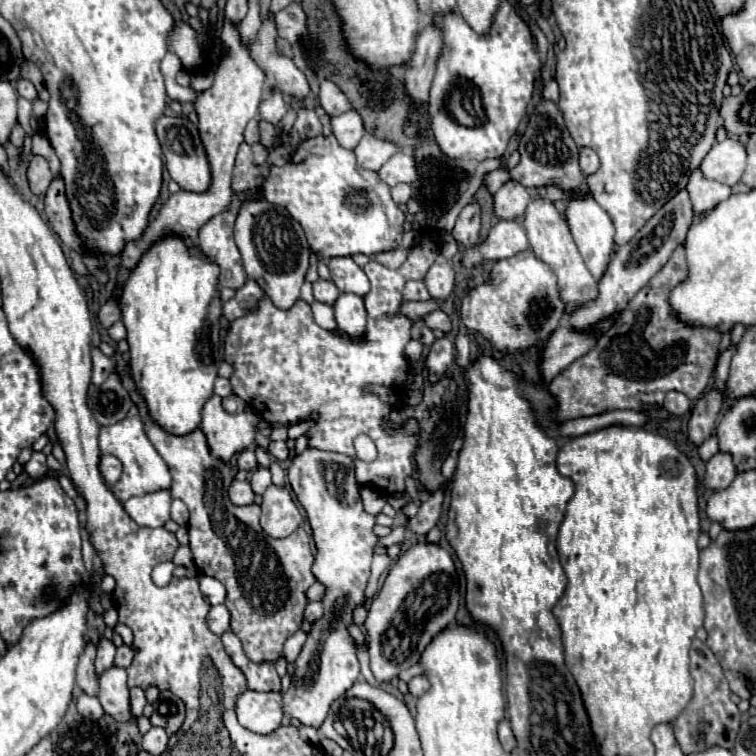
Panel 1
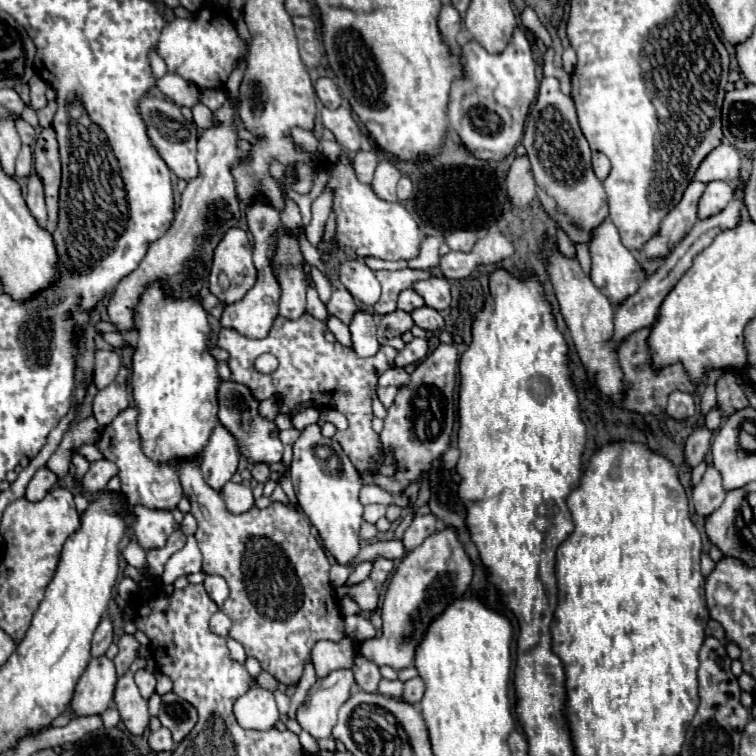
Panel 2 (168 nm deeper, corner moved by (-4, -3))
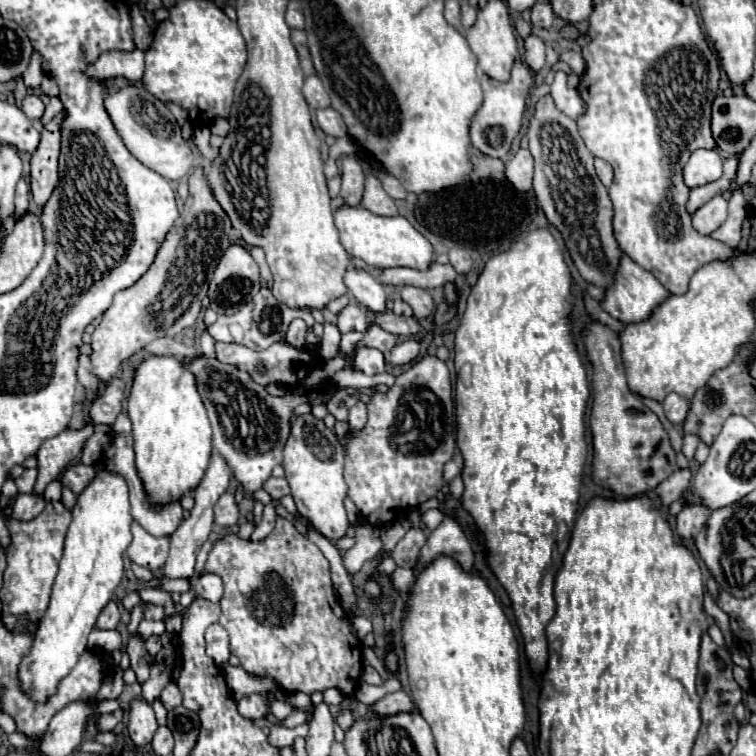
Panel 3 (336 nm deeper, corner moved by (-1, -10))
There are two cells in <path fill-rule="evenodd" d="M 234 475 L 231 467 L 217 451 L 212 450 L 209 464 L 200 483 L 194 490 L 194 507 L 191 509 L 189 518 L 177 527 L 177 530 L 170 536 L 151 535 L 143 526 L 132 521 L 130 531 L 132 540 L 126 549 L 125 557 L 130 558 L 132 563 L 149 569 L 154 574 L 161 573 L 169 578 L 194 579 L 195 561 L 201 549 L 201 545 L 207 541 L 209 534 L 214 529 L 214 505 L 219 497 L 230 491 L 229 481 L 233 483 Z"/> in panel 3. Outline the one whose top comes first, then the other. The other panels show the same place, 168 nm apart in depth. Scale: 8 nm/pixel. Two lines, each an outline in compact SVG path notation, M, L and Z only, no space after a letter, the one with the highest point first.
M212 450L209 464L200 483L194 490L194 507L191 509L189 518L177 527L177 530L170 535L170 551L168 559L161 570L161 575L169 578L194 579L195 561L201 549L201 545L207 541L209 534L214 529L214 505L219 497L230 491L229 481L233 483L234 475L231 467L217 451Z
M132 521L130 531L132 540L125 557L154 574L161 573L170 551L170 536L151 535L137 521Z

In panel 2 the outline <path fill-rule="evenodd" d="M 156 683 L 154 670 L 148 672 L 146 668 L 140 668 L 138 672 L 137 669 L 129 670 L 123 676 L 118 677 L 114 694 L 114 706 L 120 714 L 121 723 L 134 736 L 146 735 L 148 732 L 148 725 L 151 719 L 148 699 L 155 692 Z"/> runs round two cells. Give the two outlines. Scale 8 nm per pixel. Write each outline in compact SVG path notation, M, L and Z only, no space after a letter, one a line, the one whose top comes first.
M140 668L137 672L136 669L133 673L133 679L139 689L140 695L142 695L144 699L149 699L152 693L155 692L157 683L154 670L148 672L146 668Z
M134 670L119 676L114 694L114 706L118 710L121 723L134 736L146 735L151 719L148 699L140 695L133 679Z

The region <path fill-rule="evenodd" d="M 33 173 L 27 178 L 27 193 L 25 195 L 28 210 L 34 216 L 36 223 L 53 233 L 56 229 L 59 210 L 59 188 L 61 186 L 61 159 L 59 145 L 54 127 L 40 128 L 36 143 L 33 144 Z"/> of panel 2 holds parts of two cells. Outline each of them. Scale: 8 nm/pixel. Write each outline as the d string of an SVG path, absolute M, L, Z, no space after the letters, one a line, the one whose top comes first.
M54 127L40 128L33 144L33 171L42 181L47 207L47 229L56 229L59 210L59 188L61 186L61 159Z
M31 173L27 178L27 193L25 195L26 205L28 210L34 216L36 223L42 228L47 229L47 207L45 203L45 194L42 181L36 176L36 173Z

